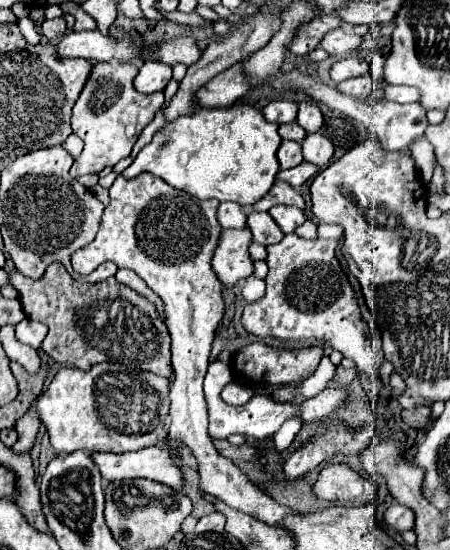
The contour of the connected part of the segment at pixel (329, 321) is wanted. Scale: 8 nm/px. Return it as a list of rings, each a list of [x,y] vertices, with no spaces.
[[[295,233],[285,235],[283,241],[267,247],[269,273],[267,293],[261,301],[243,309],[241,325],[247,333],[257,337],[275,337],[279,341],[295,343],[325,343],[351,357],[357,369],[377,377],[375,347],[371,341],[369,325],[361,317],[355,291],[335,257],[337,241],[301,239]]]

